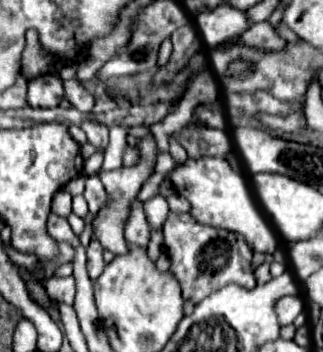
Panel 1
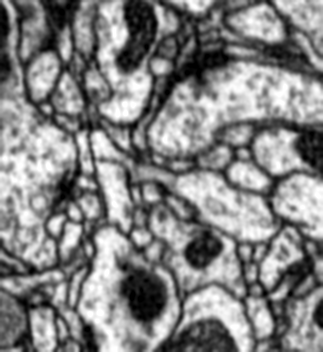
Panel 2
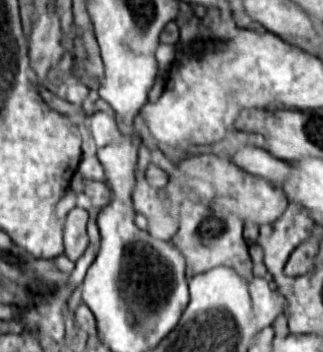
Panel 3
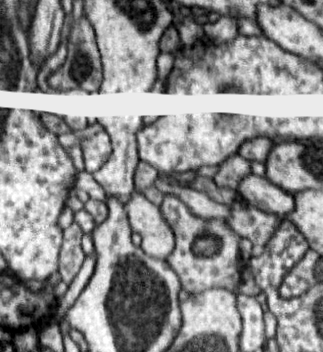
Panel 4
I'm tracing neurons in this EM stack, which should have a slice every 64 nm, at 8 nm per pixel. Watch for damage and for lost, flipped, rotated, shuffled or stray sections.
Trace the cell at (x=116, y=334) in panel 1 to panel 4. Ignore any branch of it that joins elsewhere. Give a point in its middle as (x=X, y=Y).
(x=131, y=315)

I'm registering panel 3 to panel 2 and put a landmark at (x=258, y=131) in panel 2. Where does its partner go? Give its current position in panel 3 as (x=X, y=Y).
(x=261, y=114)

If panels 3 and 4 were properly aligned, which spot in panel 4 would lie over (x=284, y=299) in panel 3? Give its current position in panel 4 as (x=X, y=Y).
(x=276, y=321)

